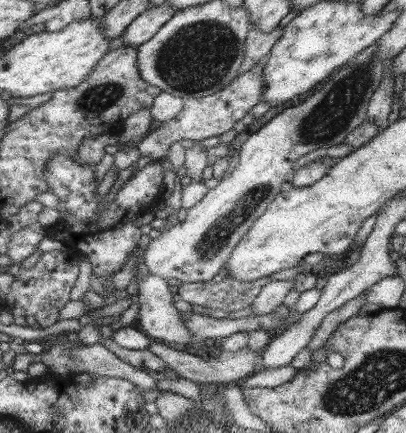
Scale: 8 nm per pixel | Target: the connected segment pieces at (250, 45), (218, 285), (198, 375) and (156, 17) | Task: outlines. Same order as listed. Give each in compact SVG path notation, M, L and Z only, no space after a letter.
M282 26L274 28L272 32L260 32L258 28L251 28L248 40L246 40L245 59L242 61L241 72L248 72L254 65L263 62L283 33Z
M223 269L212 280L204 282L183 283L177 293L192 304L230 312L241 312L256 299L262 288L270 282L263 277L258 281L240 281L230 277Z
M152 341L148 348L154 355L161 358L175 373L186 380L204 384L236 384L243 378L254 374L259 369L260 354L262 351L249 350L247 347L236 352L225 352L218 354L216 358L203 360L200 356L190 351L177 347L164 345L158 341Z
M167 1L160 6L150 6L137 21L130 24L126 32L121 34L124 45L137 48L143 42L151 40L152 36L158 32L158 29L162 28L178 12L175 7L170 6L170 2Z

